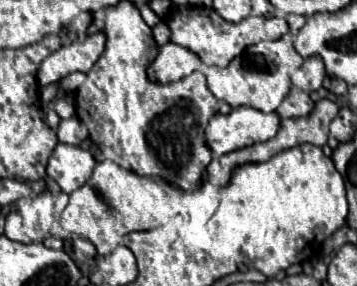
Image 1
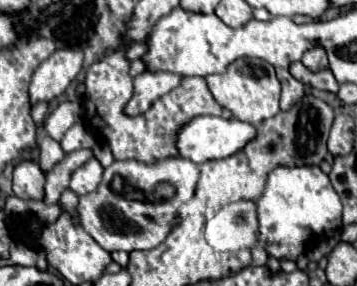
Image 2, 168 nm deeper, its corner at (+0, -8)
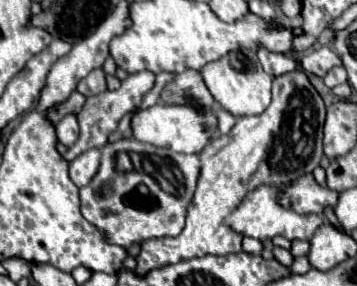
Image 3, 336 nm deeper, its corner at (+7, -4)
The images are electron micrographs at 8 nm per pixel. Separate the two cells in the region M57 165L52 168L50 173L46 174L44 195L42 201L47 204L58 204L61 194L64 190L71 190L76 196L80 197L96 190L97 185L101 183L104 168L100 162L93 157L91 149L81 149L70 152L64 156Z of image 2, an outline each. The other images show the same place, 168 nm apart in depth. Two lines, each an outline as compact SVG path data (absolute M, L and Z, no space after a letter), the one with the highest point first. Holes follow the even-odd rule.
M81 149L64 156L57 165L46 174L42 201L47 204L58 204L61 194L68 189L71 173L87 163L93 157L91 149Z
M92 157L71 173L68 189L78 197L93 192L101 183L103 171L100 162Z

